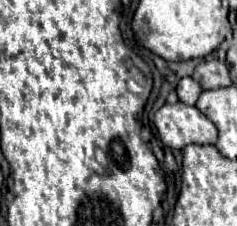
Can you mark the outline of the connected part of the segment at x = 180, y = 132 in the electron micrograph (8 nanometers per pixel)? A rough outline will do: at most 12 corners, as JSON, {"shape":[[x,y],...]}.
{"shape":[[181,101],[155,113],[161,141],[171,149],[217,141],[217,127]]}

